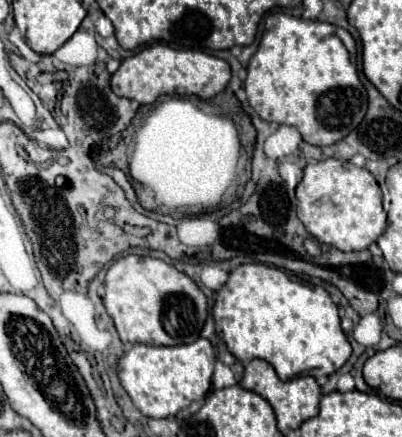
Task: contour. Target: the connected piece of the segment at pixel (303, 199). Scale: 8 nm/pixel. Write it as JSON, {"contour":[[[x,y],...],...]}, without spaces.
{"contour":[[[312,161],[304,169],[304,177],[295,189],[297,216],[304,227],[320,241],[340,251],[368,249],[386,229],[386,211],[382,207],[382,191],[368,169],[360,169],[338,161]]]}

